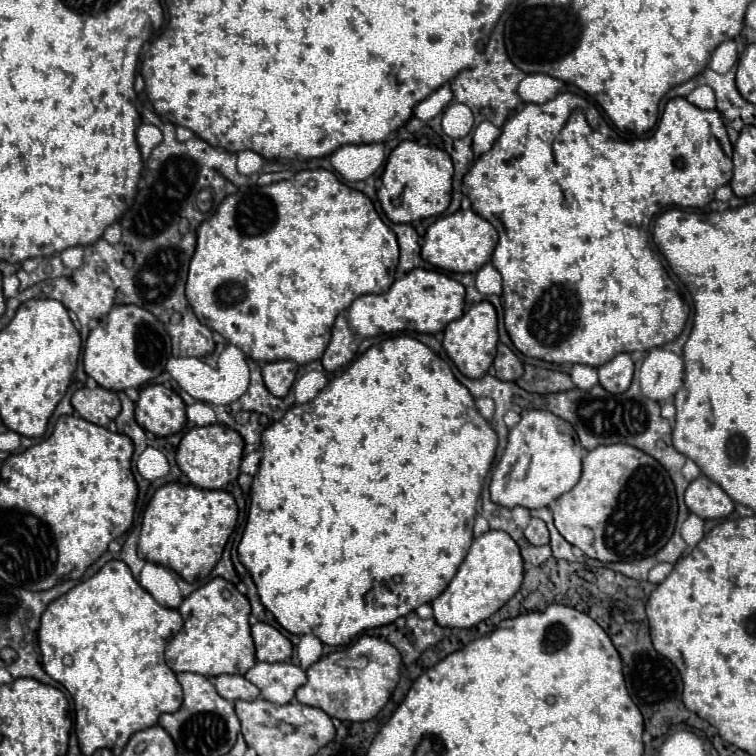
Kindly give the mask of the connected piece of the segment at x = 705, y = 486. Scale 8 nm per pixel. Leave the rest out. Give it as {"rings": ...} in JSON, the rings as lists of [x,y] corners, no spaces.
{"rings":[[[699,475],[685,491],[685,505],[701,519],[723,519],[733,513],[735,503],[717,483]]]}

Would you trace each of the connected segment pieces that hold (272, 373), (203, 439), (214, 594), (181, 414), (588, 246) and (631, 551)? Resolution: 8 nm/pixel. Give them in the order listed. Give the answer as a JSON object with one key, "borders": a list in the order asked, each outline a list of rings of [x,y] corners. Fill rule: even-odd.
{"borders":[[[[273,361],[263,365],[263,381],[265,387],[275,397],[285,397],[295,381],[297,375],[297,363],[293,361]]],[[[215,423],[207,427],[193,427],[187,431],[177,447],[177,465],[195,487],[223,489],[239,477],[239,465],[243,459],[243,439],[235,429]]],[[[221,577],[211,579],[183,599],[179,613],[185,625],[165,650],[165,661],[175,673],[189,671],[203,677],[217,677],[223,673],[245,675],[255,665],[255,645],[249,627],[251,605],[233,583]]],[[[148,384],[139,391],[135,419],[145,431],[167,437],[179,433],[187,423],[185,403],[173,389],[162,384]]],[[[559,93],[555,99],[543,105],[525,105],[521,113],[507,119],[499,139],[495,141],[489,153],[483,153],[463,177],[463,185],[467,189],[467,197],[471,199],[471,207],[477,215],[485,217],[499,233],[499,241],[493,253],[493,267],[503,277],[503,307],[505,307],[505,329],[513,341],[513,345],[527,357],[545,359],[549,363],[583,363],[591,367],[605,365],[617,353],[633,353],[633,351],[649,351],[673,341],[685,327],[689,307],[685,305],[682,297],[667,275],[657,253],[649,247],[649,223],[659,211],[670,206],[678,207],[705,207],[713,201],[713,193],[717,187],[727,185],[733,177],[733,145],[727,137],[723,119],[717,111],[705,111],[691,105],[685,97],[675,97],[667,103],[657,131],[649,139],[635,139],[635,141],[617,141],[611,137],[601,135],[595,131],[589,121],[585,119],[583,105],[587,99],[573,95],[573,93]],[[571,101],[577,101],[577,107],[571,109]]],[[[599,445],[583,459],[579,483],[555,499],[557,531],[587,557],[603,563],[641,561],[655,555],[673,535],[677,497],[669,473],[651,455],[631,445]]]]}

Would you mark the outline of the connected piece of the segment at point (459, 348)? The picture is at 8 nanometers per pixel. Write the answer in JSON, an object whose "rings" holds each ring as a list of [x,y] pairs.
{"rings":[[[481,301],[469,307],[469,311],[457,319],[451,321],[445,329],[445,339],[443,339],[443,347],[449,355],[449,359],[457,365],[457,369],[471,379],[479,379],[487,373],[487,369],[493,363],[493,357],[497,353],[497,343],[499,343],[499,335],[497,335],[497,313],[495,307],[489,301]]]}

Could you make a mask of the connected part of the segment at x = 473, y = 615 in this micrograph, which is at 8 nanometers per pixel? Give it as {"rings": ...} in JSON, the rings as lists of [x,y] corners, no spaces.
{"rings":[[[487,531],[473,539],[473,545],[461,563],[449,587],[431,603],[435,621],[441,627],[469,629],[499,611],[523,583],[523,559],[517,543],[505,531]]]}

